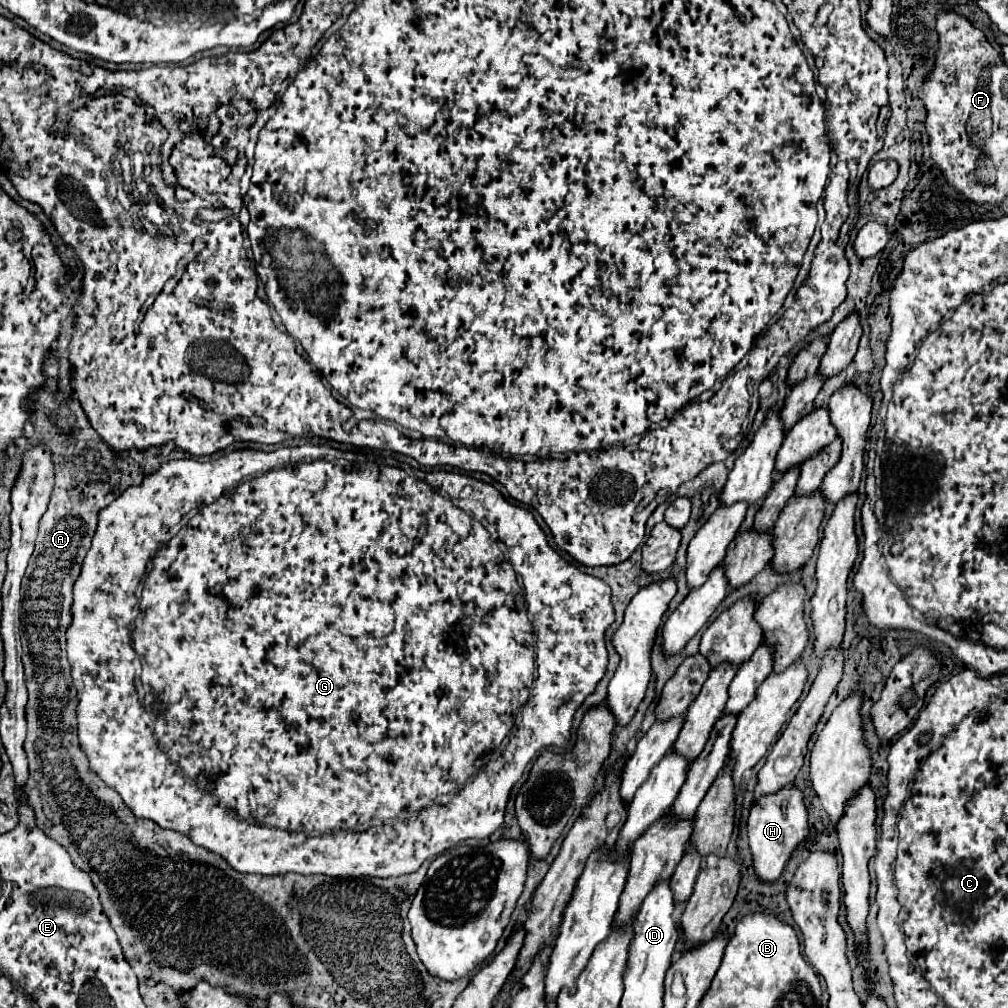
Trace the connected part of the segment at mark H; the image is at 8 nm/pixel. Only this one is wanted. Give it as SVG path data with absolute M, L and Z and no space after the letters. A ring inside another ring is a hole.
M780 789L774 795L758 799L758 803L750 809L748 819L748 839L750 839L750 853L752 853L752 867L758 879L764 883L772 883L780 879L784 867L794 851L794 847L808 835L808 811L802 801L802 793L798 789Z

